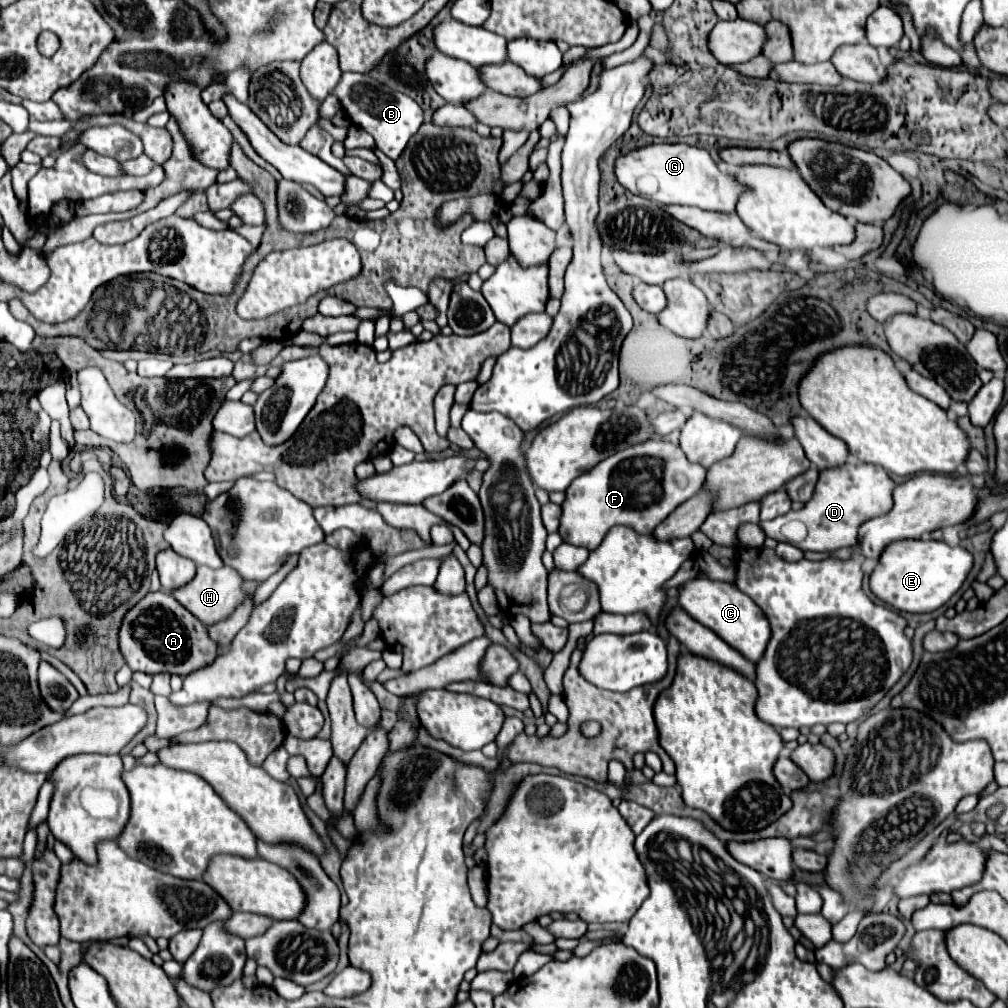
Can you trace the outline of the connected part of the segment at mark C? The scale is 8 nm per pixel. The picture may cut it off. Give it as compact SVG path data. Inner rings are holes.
M694 578L680 586L678 602L694 620L708 626L712 632L716 632L724 642L728 642L748 660L758 662L762 658L766 644L770 640L770 624L762 614L762 610L752 602L752 598L740 592L734 584L716 582L710 578Z

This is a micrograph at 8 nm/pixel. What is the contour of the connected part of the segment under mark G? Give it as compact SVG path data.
M668 142L648 144L632 150L630 154L618 156L616 178L632 194L654 200L658 204L682 204L716 212L734 210L738 196L744 190L744 186L738 184L732 174L724 174L718 170L718 166L704 148Z

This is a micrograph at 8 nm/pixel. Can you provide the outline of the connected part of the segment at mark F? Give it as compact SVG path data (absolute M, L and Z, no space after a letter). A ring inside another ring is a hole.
M646 440L598 462L594 470L578 476L566 488L558 534L572 546L596 550L612 526L630 526L638 534L650 534L676 506L698 494L706 480L706 468L686 460L680 446L664 440Z

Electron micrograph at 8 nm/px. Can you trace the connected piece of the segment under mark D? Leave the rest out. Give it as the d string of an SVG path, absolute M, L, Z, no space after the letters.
M846 462L834 470L822 470L818 474L818 486L814 488L814 524L806 524L808 536L798 544L802 550L832 552L838 548L852 548L858 542L858 526L878 514L886 514L892 506L894 480L886 470L862 462Z

